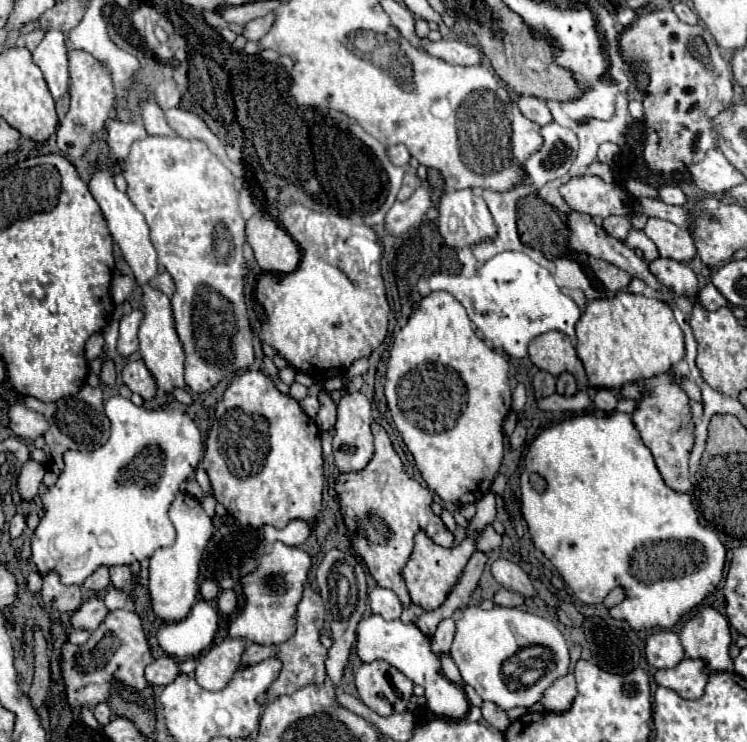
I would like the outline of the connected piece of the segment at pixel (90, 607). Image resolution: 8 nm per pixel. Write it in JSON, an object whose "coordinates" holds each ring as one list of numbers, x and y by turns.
{"coordinates":[[90,597,82,603,82,607,72,615,70,621,72,627,80,627,92,633,104,621,106,615,108,615,108,607,104,605,102,597]]}

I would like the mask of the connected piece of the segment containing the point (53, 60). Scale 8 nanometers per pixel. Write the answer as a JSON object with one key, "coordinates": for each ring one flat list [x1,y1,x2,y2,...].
{"coordinates":[[50,29,32,53,32,61,40,67,52,97,62,97,68,91,68,51,64,47,64,33]]}

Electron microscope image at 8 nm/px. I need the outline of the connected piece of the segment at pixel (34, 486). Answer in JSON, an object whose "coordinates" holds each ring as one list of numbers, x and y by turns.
{"coordinates":[[32,459,22,465,20,477,18,477,18,491,20,491,22,499,32,499,38,493,44,473,46,473,46,469]]}

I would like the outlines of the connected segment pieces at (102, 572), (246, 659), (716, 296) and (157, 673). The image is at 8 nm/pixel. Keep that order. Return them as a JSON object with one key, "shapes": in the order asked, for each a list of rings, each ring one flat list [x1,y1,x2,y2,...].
{"shapes":[[[100,567,96,569,82,585,84,589,90,589,90,591,104,591,110,587,110,575,108,575,108,567]],[[306,583,304,587,304,595,302,595,302,601,296,609,296,633,284,641,284,643,278,643,278,645,254,645,250,643,244,651,244,657,240,661,240,667,252,667,268,657,276,657,282,661,282,671,278,675,278,679,258,697,258,703,260,705,268,705,272,699,278,699,282,695,290,695,294,693,296,689,304,687,304,685,322,685,326,681,326,671,324,671,324,659,326,659,326,647,320,643,320,629,324,625,324,605,322,605,322,599,320,595,314,591,312,583]],[[706,285,706,287,698,293,696,303,702,305,704,309,708,309,708,311,716,311,716,309,728,305,728,301,718,293,718,289,716,289,714,285]],[[160,657,156,661,152,661,152,665,148,665,146,669,146,681,150,687,156,685,168,685,176,679,178,675,178,663,174,663,174,659,170,657]]]}

